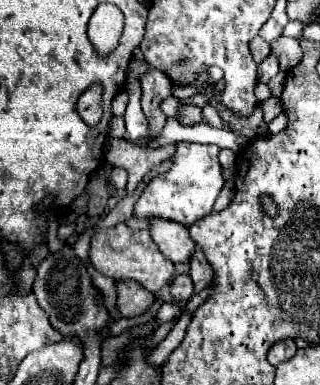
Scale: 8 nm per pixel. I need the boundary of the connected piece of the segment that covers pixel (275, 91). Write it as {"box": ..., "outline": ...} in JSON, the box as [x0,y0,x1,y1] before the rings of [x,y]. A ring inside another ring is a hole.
{"box":[269,70,285,98],"outline":[[[279,70],[271,80],[269,80],[269,90],[271,90],[271,96],[275,96],[275,98],[279,98],[279,94],[283,92],[283,84],[285,84],[285,72],[283,70]]]}

